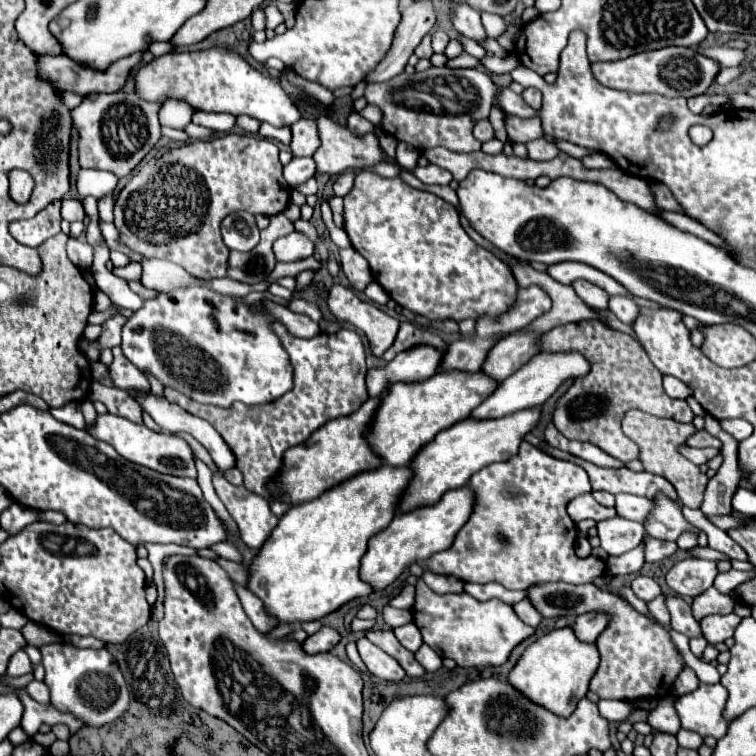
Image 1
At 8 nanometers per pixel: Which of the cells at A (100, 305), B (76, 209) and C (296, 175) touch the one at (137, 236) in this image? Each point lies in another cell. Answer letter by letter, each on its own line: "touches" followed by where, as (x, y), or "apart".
A: apart
B: apart
C: touches (285, 179)

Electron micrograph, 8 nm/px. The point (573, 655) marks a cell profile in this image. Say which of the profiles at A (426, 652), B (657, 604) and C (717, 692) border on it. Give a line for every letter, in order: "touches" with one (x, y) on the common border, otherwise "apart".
A: apart
B: apart
C: apart

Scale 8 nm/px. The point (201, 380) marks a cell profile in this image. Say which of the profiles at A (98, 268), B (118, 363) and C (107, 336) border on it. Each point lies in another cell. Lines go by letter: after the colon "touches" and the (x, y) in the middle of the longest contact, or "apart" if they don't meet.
A: touches (140, 307)
B: touches (129, 360)
C: touches (121, 330)

